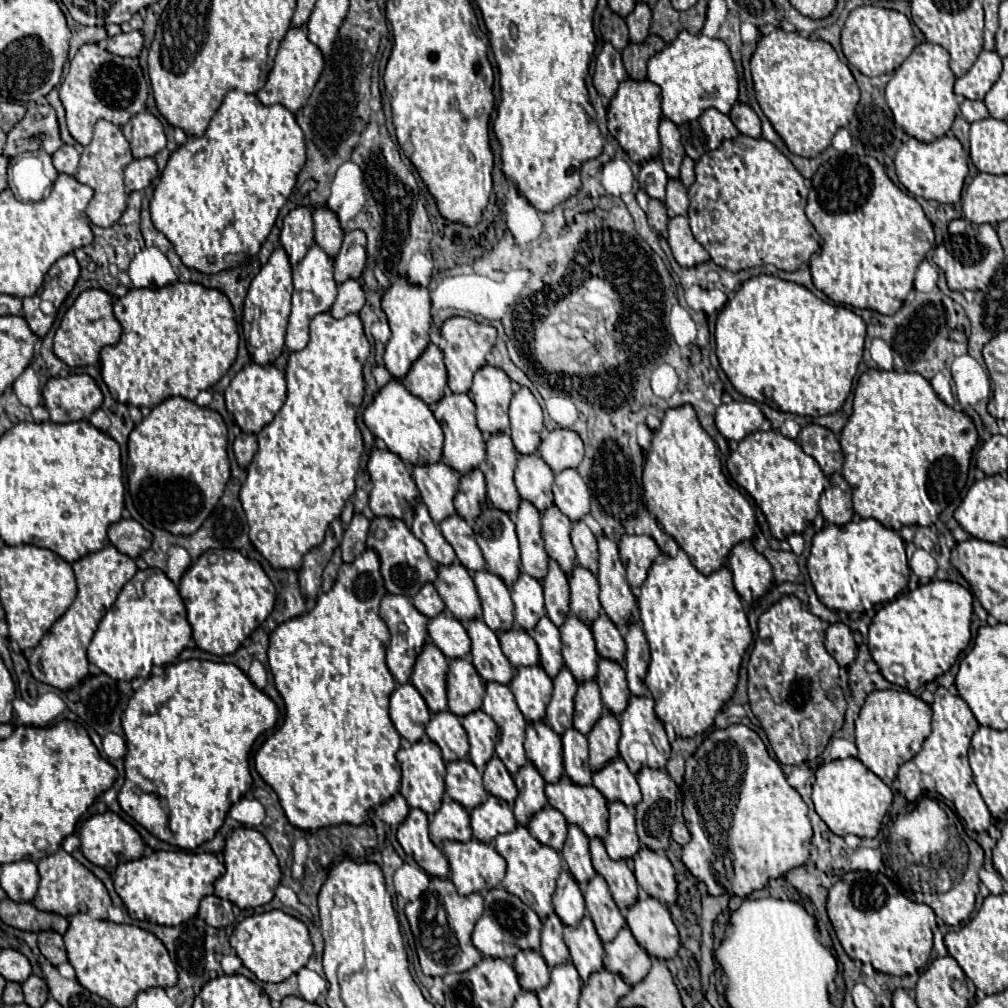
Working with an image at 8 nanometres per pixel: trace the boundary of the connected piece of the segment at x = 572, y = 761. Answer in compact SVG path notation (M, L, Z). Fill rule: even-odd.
M569 728L563 736L563 764L567 776L575 784L591 784L591 768L587 754L587 736L575 728Z

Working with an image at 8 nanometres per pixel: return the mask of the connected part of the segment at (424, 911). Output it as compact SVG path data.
M431 878L429 888L405 906L411 932L415 936L415 948L421 962L421 970L427 976L445 976L449 972L465 972L481 960L481 952L471 942L471 932L479 916L483 914L483 896L473 892L461 896L451 880Z

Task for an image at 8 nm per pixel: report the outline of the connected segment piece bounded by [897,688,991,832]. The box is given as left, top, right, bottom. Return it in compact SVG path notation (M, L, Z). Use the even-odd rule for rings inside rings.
M937 688L935 702L933 702L933 730L923 742L921 752L899 768L897 788L907 798L907 802L916 802L928 792L938 792L943 798L951 798L957 814L965 820L969 830L985 832L991 826L991 814L973 782L971 768L967 762L967 750L971 736L979 728L969 706L959 698L953 696L945 688ZM921 788L921 790L919 790Z

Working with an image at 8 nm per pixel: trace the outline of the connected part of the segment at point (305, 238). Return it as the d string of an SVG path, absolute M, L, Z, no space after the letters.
M295 208L287 214L281 230L281 248L287 252L291 266L297 266L313 244L313 220L309 208Z

